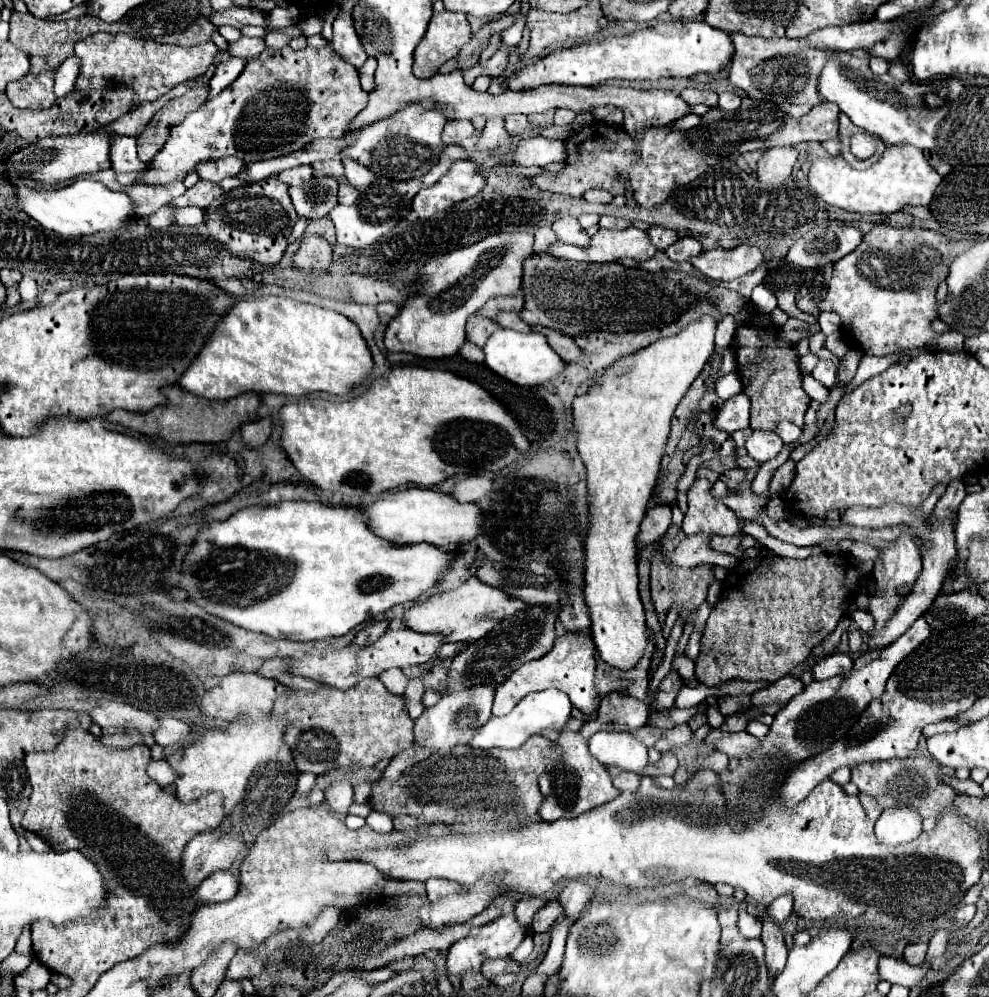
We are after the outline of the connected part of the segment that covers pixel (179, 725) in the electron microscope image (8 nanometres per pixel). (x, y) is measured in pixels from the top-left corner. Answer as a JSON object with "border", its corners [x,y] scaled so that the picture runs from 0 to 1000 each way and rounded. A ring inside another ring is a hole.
{"border":[[[164,718],[160,720],[160,730],[154,734],[158,746],[162,748],[172,748],[172,746],[180,746],[184,742],[190,740],[192,730],[188,724],[174,720],[174,718]]]}

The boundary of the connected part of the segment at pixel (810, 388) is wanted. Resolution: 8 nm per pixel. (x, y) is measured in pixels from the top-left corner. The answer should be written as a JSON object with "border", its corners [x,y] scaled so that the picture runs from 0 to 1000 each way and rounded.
{"border":[[[819,375],[817,377],[813,377],[813,381],[811,381],[811,387],[813,387],[813,391],[817,393],[817,397],[821,399],[821,401],[827,401],[827,403],[833,403],[835,399],[837,399],[837,391],[827,383],[827,381],[823,381]]]}

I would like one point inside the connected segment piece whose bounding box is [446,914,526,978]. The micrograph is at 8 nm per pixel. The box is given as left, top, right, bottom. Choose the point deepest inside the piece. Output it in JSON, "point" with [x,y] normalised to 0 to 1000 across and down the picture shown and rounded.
{"point":[504,942]}

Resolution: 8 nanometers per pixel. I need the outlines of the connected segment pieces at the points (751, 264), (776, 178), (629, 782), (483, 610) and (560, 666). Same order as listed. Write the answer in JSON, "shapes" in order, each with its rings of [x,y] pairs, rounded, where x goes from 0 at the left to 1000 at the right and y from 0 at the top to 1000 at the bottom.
{"shapes":[[[[750,245],[740,251],[712,251],[708,257],[698,259],[698,265],[720,283],[738,283],[766,269],[770,261],[772,257],[764,247]]],[[[783,146],[772,150],[766,160],[766,181],[775,185],[793,183],[807,160],[807,150],[803,146]]],[[[629,774],[621,780],[621,788],[631,794],[631,792],[643,792],[647,788],[647,778],[645,776],[637,776],[637,774]]],[[[477,578],[469,586],[465,586],[461,592],[445,594],[445,596],[435,598],[429,604],[421,604],[417,610],[408,614],[406,624],[411,630],[425,634],[425,636],[445,636],[449,640],[449,646],[477,644],[477,642],[487,640],[504,624],[520,618],[520,614],[528,610],[532,610],[532,606],[524,602],[516,602],[510,594],[504,594],[502,590],[493,590],[481,578]]],[[[566,638],[560,646],[560,650],[548,658],[546,662],[540,664],[532,664],[530,668],[526,668],[508,688],[504,688],[502,692],[502,700],[499,700],[499,710],[497,716],[499,718],[512,718],[518,714],[518,710],[536,694],[546,694],[552,690],[564,690],[570,696],[576,698],[578,706],[593,718],[599,718],[605,710],[603,702],[607,698],[605,690],[603,690],[603,664],[601,664],[601,646],[597,642],[597,638],[593,638],[593,648],[584,646],[584,642],[576,642],[574,638]]]]}

